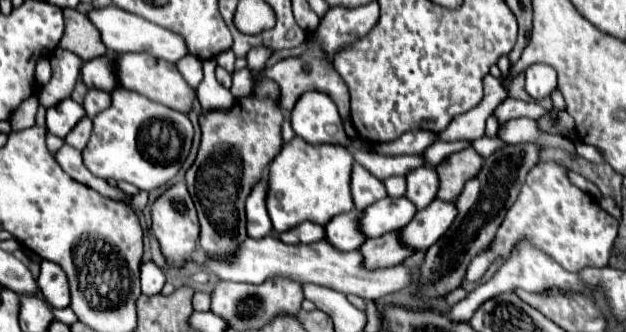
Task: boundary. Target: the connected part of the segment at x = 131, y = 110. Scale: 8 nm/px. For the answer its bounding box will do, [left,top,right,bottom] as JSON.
[82,88,194,190]

